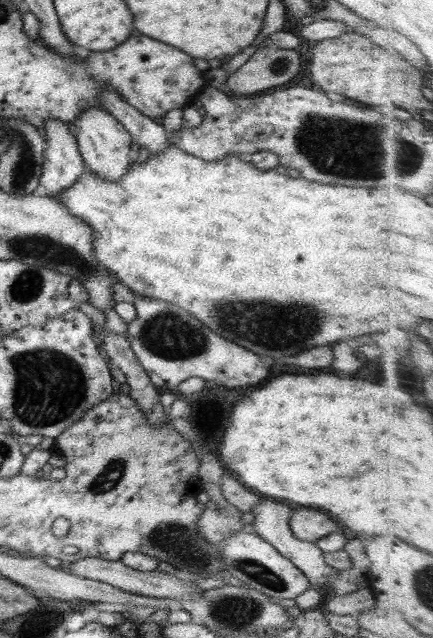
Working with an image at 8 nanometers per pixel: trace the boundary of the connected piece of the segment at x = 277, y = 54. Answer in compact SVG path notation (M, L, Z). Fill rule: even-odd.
M263 47L255 51L226 81L233 93L251 94L287 83L301 67L300 53L294 49Z

